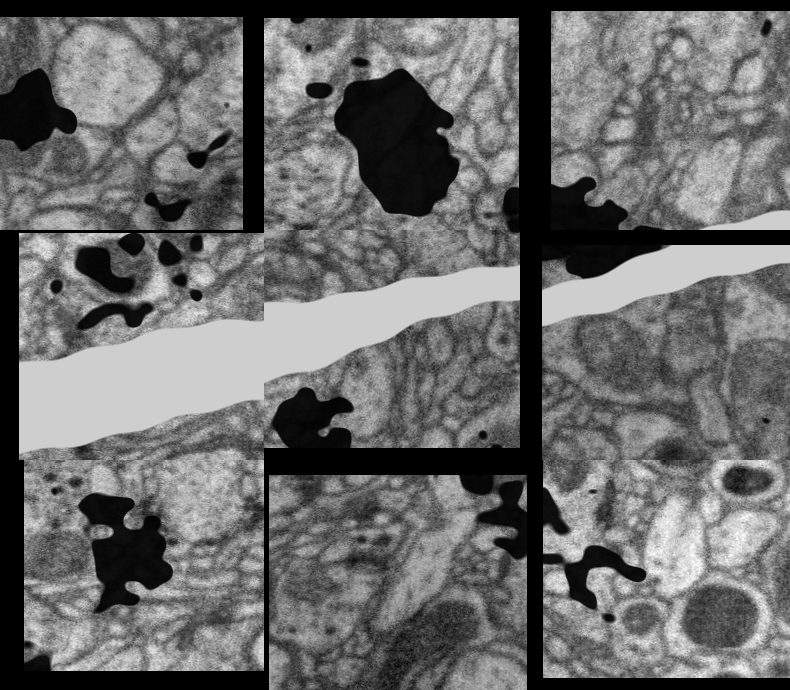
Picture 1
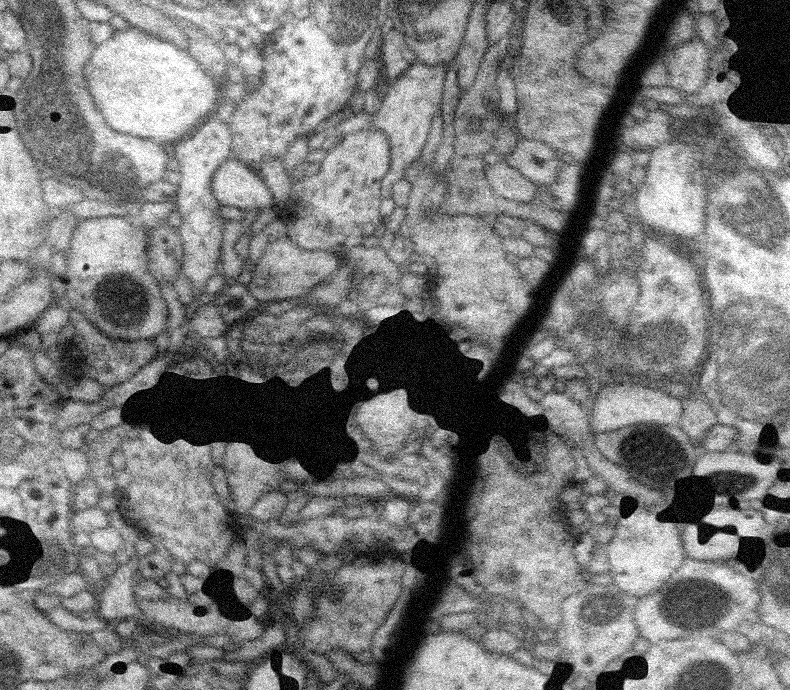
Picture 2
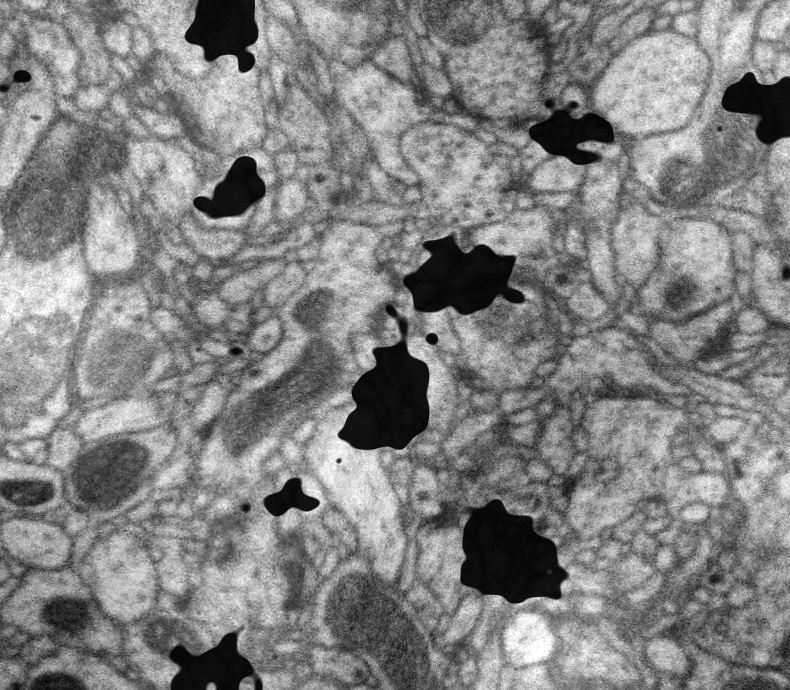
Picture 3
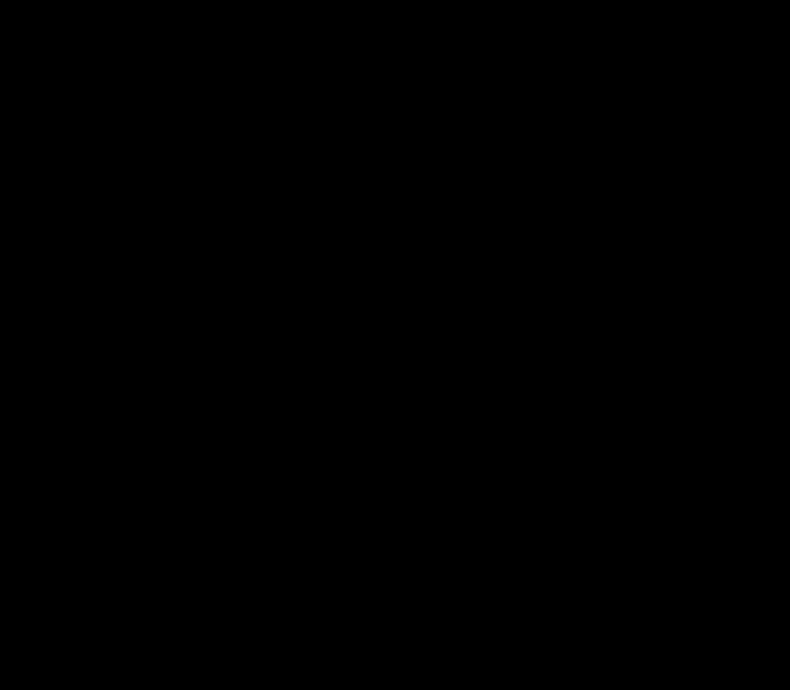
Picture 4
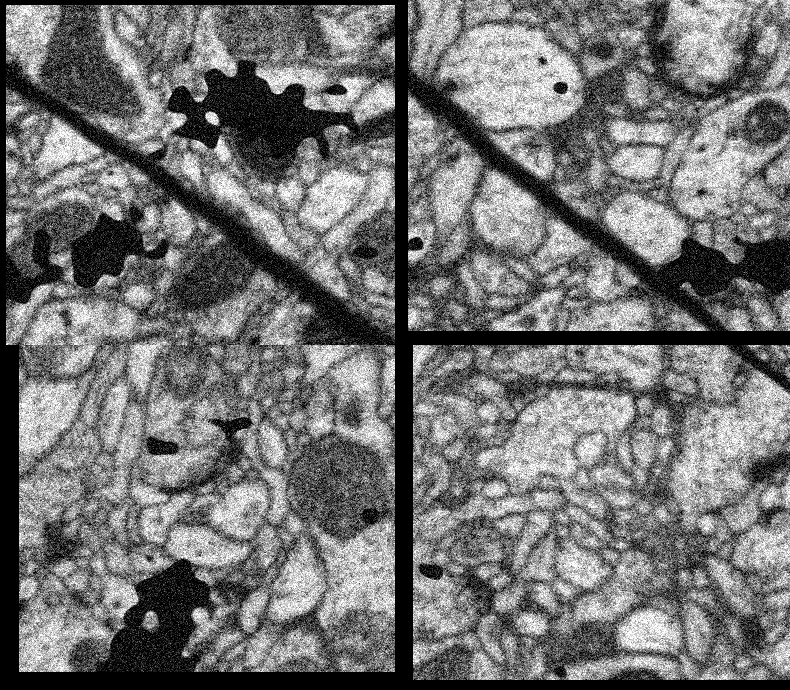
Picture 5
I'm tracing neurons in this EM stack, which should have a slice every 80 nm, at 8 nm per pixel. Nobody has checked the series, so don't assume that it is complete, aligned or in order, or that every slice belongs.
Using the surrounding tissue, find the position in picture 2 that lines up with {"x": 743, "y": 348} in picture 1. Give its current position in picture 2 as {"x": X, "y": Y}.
{"x": 733, "y": 319}

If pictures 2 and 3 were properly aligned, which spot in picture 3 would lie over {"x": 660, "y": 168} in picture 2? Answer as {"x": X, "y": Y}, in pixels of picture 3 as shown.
{"x": 104, "y": 187}

